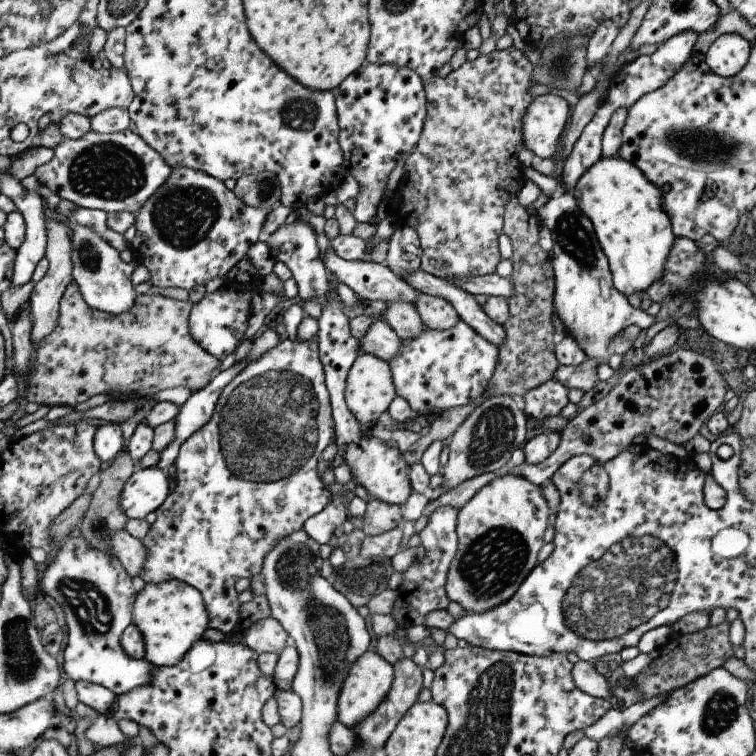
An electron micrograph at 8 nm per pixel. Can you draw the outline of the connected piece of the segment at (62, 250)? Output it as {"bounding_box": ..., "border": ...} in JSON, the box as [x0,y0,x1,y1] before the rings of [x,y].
{"bounding_box":[29,219,73,346],"border":[[[47,219],[47,247],[45,248],[45,257],[48,259],[49,268],[45,276],[35,284],[29,298],[29,306],[31,309],[31,341],[34,346],[43,338],[52,334],[56,330],[59,319],[59,304],[64,290],[68,283],[73,281],[72,278],[72,261],[71,261],[71,230],[65,224],[55,220]]]}

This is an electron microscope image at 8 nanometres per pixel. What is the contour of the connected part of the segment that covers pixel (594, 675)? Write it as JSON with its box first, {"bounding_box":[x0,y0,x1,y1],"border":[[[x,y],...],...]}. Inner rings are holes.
{"bounding_box":[572,661,612,701],"border":[[[579,661],[572,667],[572,676],[575,685],[590,696],[602,700],[610,701],[612,688],[604,675],[600,674],[596,667],[590,661]]]}

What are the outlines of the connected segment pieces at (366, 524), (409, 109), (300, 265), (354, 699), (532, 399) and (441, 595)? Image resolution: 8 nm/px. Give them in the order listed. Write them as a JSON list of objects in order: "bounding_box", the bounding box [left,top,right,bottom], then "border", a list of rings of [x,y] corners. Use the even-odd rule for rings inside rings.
[{"bounding_box":[361,500,402,537],"border":[[[372,500],[367,503],[367,509],[363,515],[361,528],[368,537],[381,535],[402,526],[401,506],[391,505],[379,500]]]},{"bounding_box":[335,62,427,223],"border":[[[364,62],[358,70],[348,75],[338,85],[335,105],[339,124],[339,145],[344,155],[343,168],[359,184],[353,215],[357,222],[370,223],[376,215],[377,207],[386,196],[384,191],[390,172],[396,168],[400,156],[410,152],[419,141],[427,117],[424,82],[420,75],[411,68]]]},{"bounding_box":[264,220,331,301],"border":[[[296,220],[288,226],[282,225],[271,235],[264,237],[276,261],[284,262],[291,270],[298,286],[298,295],[304,300],[319,298],[324,301],[331,292],[330,278],[317,245],[316,231],[305,221]]]},{"bounding_box":[337,651,393,728],"border":[[[366,651],[351,663],[344,682],[341,682],[337,698],[338,721],[344,726],[352,728],[366,718],[366,715],[376,710],[376,707],[384,700],[393,680],[393,666],[376,651]]]},{"bounding_box":[523,379,569,420],"border":[[[550,379],[535,389],[523,394],[525,415],[528,420],[550,418],[560,415],[569,402],[569,390],[558,381]]]},{"bounding_box":[390,507,458,629],"border":[[[438,507],[430,516],[425,528],[419,533],[425,556],[420,562],[414,561],[408,569],[402,572],[402,584],[397,588],[398,596],[390,615],[398,624],[398,628],[406,629],[416,624],[426,626],[425,619],[430,613],[448,609],[451,600],[448,598],[445,586],[451,562],[455,560],[458,550],[457,510],[452,507]]]}]

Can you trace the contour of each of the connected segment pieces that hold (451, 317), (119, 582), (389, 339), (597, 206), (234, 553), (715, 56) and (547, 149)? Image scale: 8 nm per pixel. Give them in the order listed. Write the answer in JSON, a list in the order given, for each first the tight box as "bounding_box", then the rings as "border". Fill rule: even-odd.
[{"bounding_box":[414,293,460,329],"border":[[[418,293],[414,306],[429,329],[451,329],[460,320],[455,306],[442,297]]]},{"bounding_box":[39,533,157,696],"border":[[[73,533],[41,568],[39,590],[41,596],[58,602],[64,611],[68,627],[65,672],[74,682],[99,684],[118,696],[151,681],[157,668],[146,659],[129,657],[121,647],[122,633],[132,622],[137,592],[118,558],[95,549],[80,534]]]},{"bounding_box":[360,317,402,362],"border":[[[376,317],[370,323],[366,334],[360,341],[364,353],[376,355],[388,362],[396,353],[400,355],[402,339],[390,328],[390,325],[381,317]]]},{"bounding_box":[572,156,676,298],"border":[[[601,156],[579,176],[572,193],[578,201],[580,210],[592,221],[600,246],[609,260],[609,269],[616,290],[627,298],[635,292],[644,294],[664,272],[664,263],[676,238],[672,232],[669,216],[662,206],[660,189],[631,162],[625,161],[620,156],[608,158]]]},{"bounding_box":[139,337,334,635],"border":[[[284,337],[276,346],[268,352],[262,353],[257,359],[250,361],[236,376],[222,389],[213,410],[212,418],[202,427],[186,439],[179,448],[178,456],[173,464],[174,490],[169,492],[166,500],[155,510],[156,521],[151,524],[147,535],[141,540],[146,547],[146,558],[139,576],[146,583],[156,583],[176,579],[192,585],[203,596],[203,601],[208,613],[208,628],[220,630],[228,635],[238,628],[240,620],[241,603],[234,584],[240,578],[260,576],[264,557],[283,539],[293,532],[303,529],[304,523],[314,515],[324,510],[333,495],[322,483],[317,462],[322,451],[334,441],[333,416],[329,392],[325,383],[325,370],[319,357],[319,340],[314,337],[307,341],[290,341]]]},{"bounding_box":[705,33,752,78],"border":[[[726,33],[714,40],[705,53],[706,64],[724,78],[736,76],[747,65],[752,44],[738,33]]]},{"bounding_box":[521,93,571,158],"border":[[[551,93],[534,97],[525,110],[521,122],[523,146],[533,152],[536,158],[552,158],[556,150],[559,150],[560,136],[568,124],[570,115],[571,109],[566,99]]]}]

